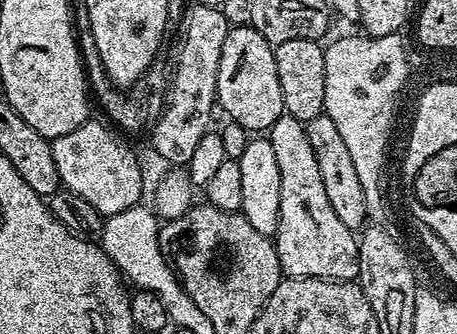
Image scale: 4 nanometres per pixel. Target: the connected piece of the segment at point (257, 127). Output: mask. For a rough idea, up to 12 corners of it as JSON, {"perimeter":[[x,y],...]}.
{"perimeter":[[233,25],[217,107],[250,133],[285,114],[273,48]]}

